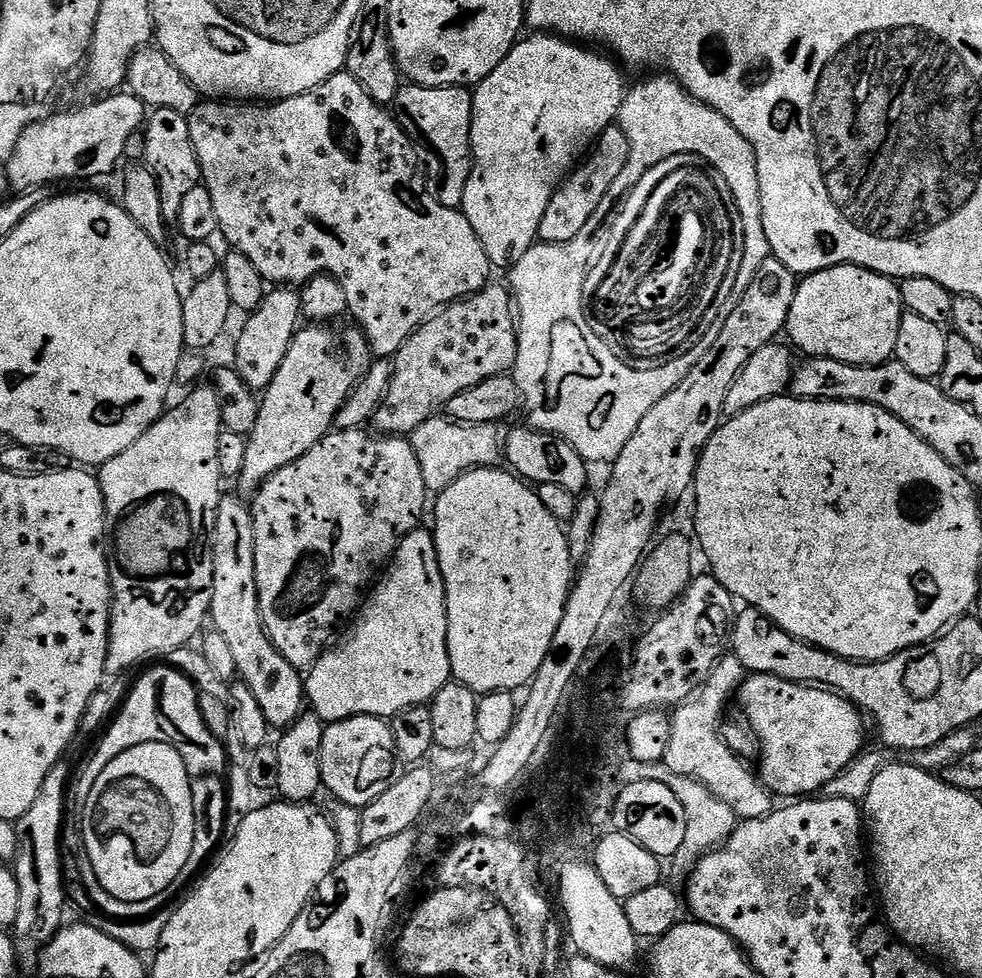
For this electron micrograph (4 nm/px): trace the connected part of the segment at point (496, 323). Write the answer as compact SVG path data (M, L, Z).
M489 283L481 292L455 300L443 310L429 316L418 330L414 330L414 334L410 334L410 338L396 351L396 355L391 357L390 386L374 417L377 433L407 437L415 428L422 426L422 422L443 413L450 398L462 394L462 390L470 390L470 386L478 386L478 382L486 382L486 378L505 375L515 365L518 354L518 320L514 315L514 301L509 289L496 283Z

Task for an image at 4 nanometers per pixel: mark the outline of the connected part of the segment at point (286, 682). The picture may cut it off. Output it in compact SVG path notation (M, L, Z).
M221 495L220 505L216 511L216 521L212 531L212 561L214 562L214 586L212 587L212 611L210 613L211 627L230 645L234 653L234 666L239 679L254 694L258 706L262 706L262 714L266 714L266 722L273 729L283 730L293 724L306 711L306 680L301 669L290 666L282 654L270 642L260 617L258 606L258 586L254 570L254 522L247 503L239 500L239 495Z

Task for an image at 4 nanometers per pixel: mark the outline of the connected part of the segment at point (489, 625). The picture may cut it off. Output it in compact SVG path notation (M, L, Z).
M500 466L491 468L474 468L462 474L446 490L435 497L436 500L436 549L438 550L438 566L442 570L442 582L446 594L446 610L448 611L448 657L452 667L452 680L466 686L480 696L488 696L491 692L515 693L516 688L527 689L538 674L542 662L546 662L546 654L550 650L550 642L554 642L554 630L558 630L558 622L562 622L562 614L566 610L568 591L574 579L574 561L572 548L568 544L565 525L546 506L542 506L542 498L538 498L536 488L521 477Z

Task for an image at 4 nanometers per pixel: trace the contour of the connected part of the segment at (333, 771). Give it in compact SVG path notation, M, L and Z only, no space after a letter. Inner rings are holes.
M351 716L349 720L337 720L329 723L324 729L322 738L322 784L336 795L341 804L353 804L355 808L363 809L374 802L378 794L382 794L392 784L397 775L398 757L396 743L392 737L392 729L387 719L379 716Z

